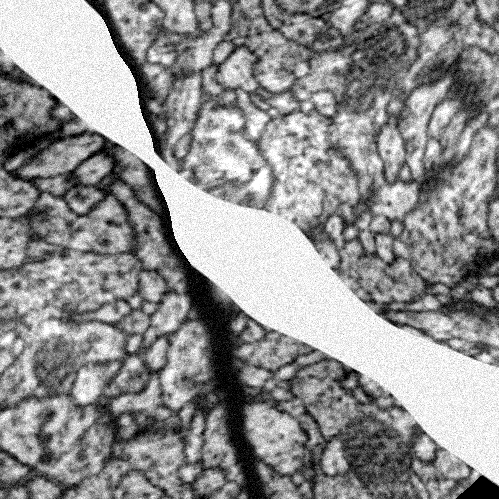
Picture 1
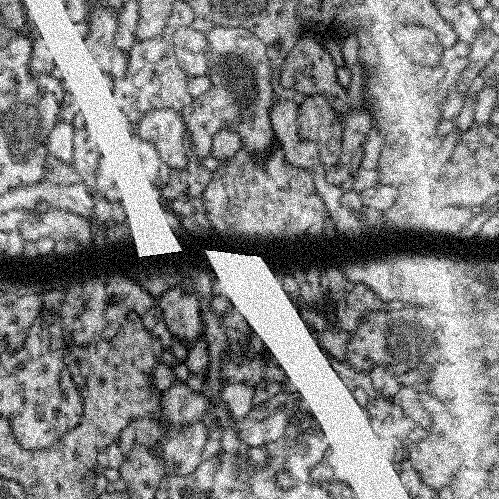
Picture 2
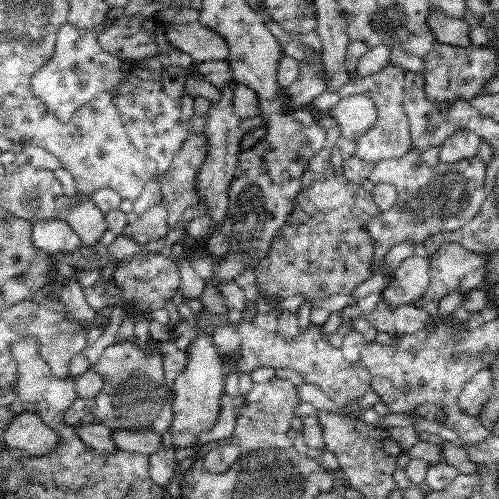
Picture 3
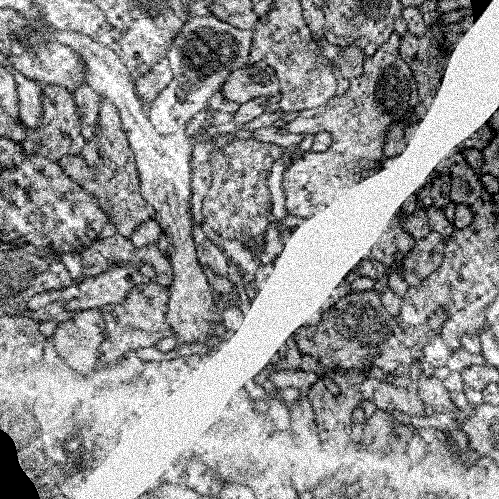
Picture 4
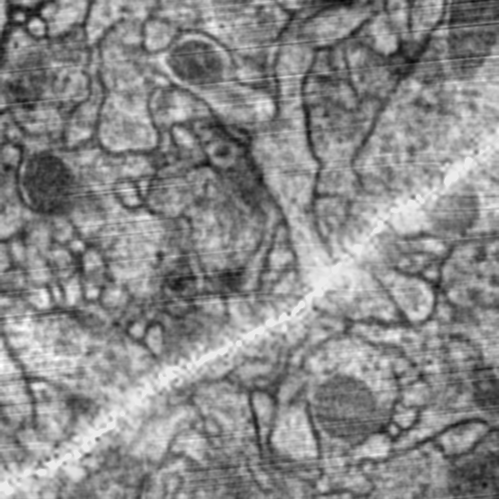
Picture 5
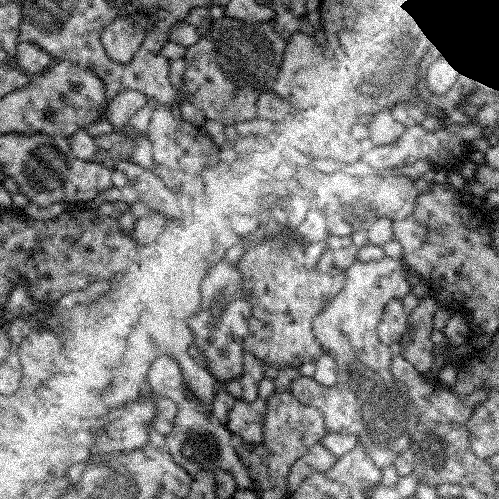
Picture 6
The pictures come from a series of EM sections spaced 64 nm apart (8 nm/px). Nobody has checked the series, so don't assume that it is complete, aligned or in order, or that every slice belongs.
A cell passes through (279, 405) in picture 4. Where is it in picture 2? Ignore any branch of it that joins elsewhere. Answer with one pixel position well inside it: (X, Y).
(349, 309)

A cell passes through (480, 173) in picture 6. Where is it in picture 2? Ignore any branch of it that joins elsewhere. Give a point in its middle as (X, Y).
(485, 102)

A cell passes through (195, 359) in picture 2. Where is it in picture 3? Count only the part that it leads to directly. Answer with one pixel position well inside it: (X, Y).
(122, 248)

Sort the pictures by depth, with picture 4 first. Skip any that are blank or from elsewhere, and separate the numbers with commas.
4, 5, 6, 1, 3, 2

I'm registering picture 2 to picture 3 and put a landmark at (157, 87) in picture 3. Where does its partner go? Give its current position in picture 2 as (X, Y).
(65, 296)

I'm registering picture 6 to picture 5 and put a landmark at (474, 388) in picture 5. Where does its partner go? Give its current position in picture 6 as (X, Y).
(127, 5)

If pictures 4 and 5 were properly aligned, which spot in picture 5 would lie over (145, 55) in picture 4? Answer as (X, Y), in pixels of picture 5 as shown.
(252, 50)

